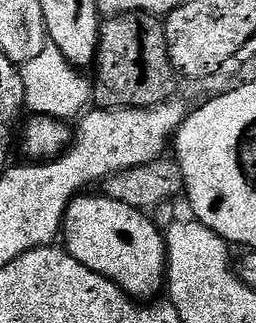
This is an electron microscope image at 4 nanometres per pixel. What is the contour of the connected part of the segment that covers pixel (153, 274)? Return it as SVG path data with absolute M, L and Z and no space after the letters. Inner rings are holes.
M80 194L72 200L63 217L61 240L65 250L81 266L89 266L140 301L151 302L159 291L164 291L169 280L167 241L164 233L150 220L146 211L131 208L125 202L110 200L106 194L86 196Z

